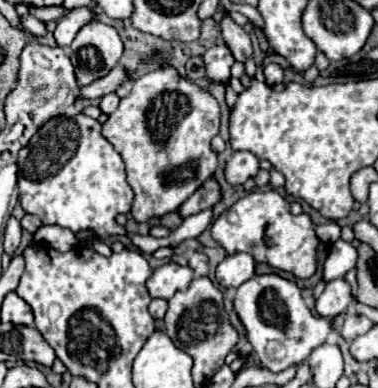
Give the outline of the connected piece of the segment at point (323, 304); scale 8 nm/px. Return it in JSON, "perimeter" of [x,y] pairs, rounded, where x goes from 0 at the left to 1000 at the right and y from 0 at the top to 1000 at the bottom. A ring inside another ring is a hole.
{"perimeter":[[[913,716],[876,722],[865,727],[854,758],[839,768],[839,804],[854,820],[886,820],[902,804],[913,804],[929,773],[929,732]]]}

